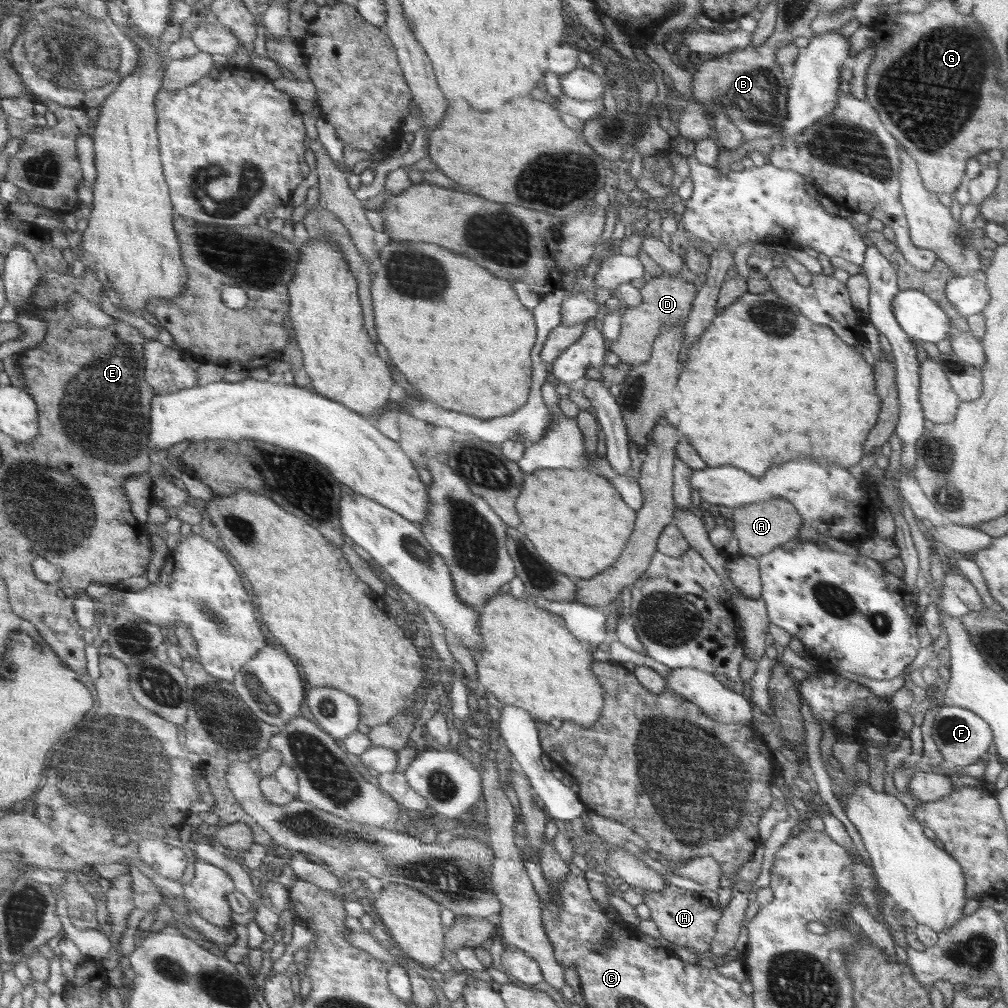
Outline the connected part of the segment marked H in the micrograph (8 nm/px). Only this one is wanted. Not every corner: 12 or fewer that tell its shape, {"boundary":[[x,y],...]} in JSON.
{"boundary":[[641,891],[666,940],[708,955],[720,912],[707,893]]}

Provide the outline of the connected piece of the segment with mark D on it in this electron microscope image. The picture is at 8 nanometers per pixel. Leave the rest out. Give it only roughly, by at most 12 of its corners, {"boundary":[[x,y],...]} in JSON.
{"boundary":[[688,275],[647,277],[608,352],[650,359],[662,328],[686,324],[698,295]]}

